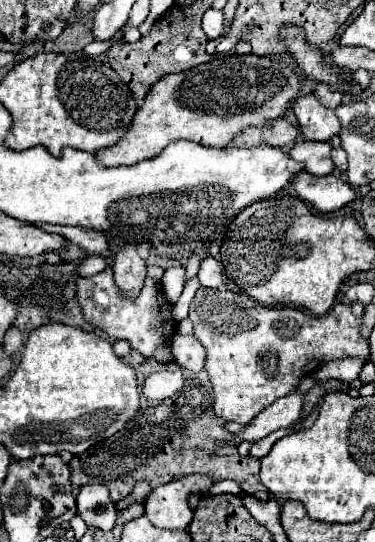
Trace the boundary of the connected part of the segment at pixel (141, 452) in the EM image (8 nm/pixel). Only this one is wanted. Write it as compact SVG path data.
M185 371L185 389L163 401L141 397L141 407L127 427L117 435L93 445L89 451L69 461L71 483L83 487L89 483L107 485L113 503L133 493L137 481L149 481L153 487L165 485L177 477L205 473L215 481L231 479L259 501L269 499L269 491L259 483L259 459L241 457L237 447L227 445L233 439L225 431L223 419L213 413L213 387L205 371Z

